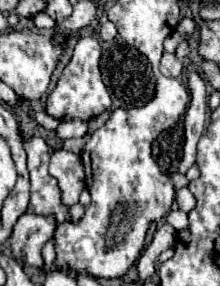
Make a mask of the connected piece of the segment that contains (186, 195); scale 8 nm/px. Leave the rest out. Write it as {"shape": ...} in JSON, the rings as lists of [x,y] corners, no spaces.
{"shape":[[[180,188],[176,192],[176,202],[178,202],[180,210],[184,210],[184,212],[190,212],[192,206],[196,206],[196,200],[194,200],[194,196],[192,196],[192,192],[188,188]]]}

